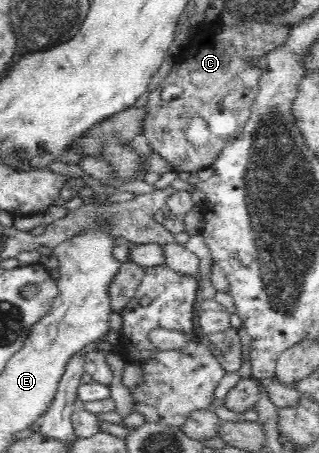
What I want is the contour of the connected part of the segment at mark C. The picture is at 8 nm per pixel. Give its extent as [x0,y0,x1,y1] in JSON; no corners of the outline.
[145,19,290,172]

